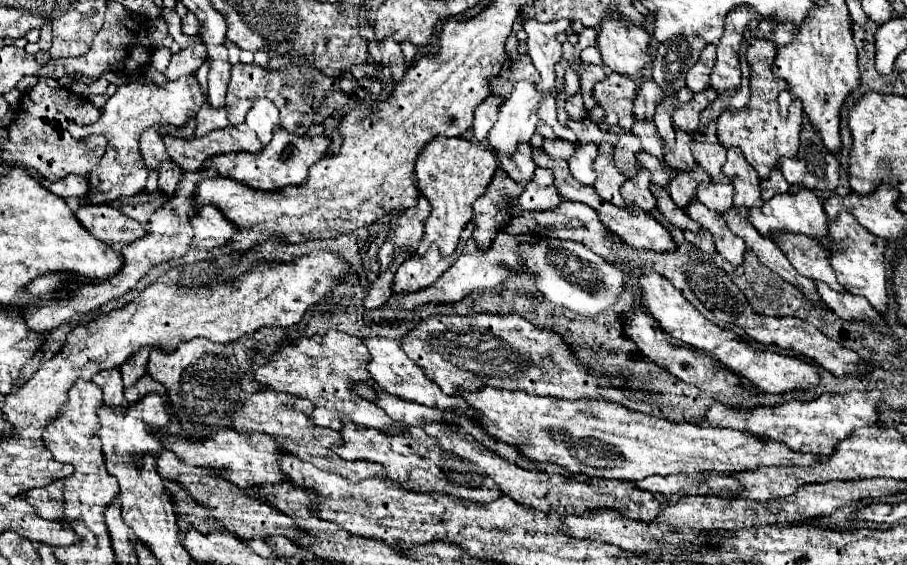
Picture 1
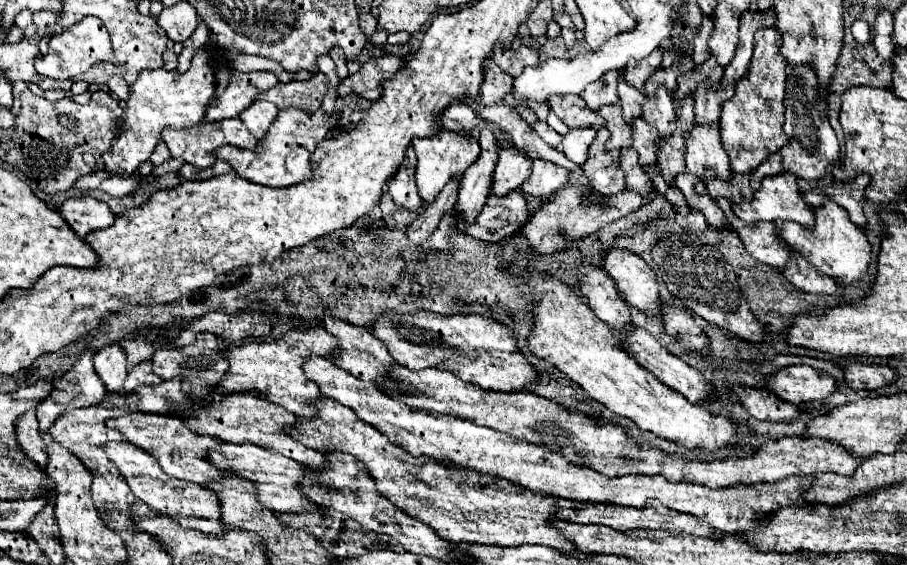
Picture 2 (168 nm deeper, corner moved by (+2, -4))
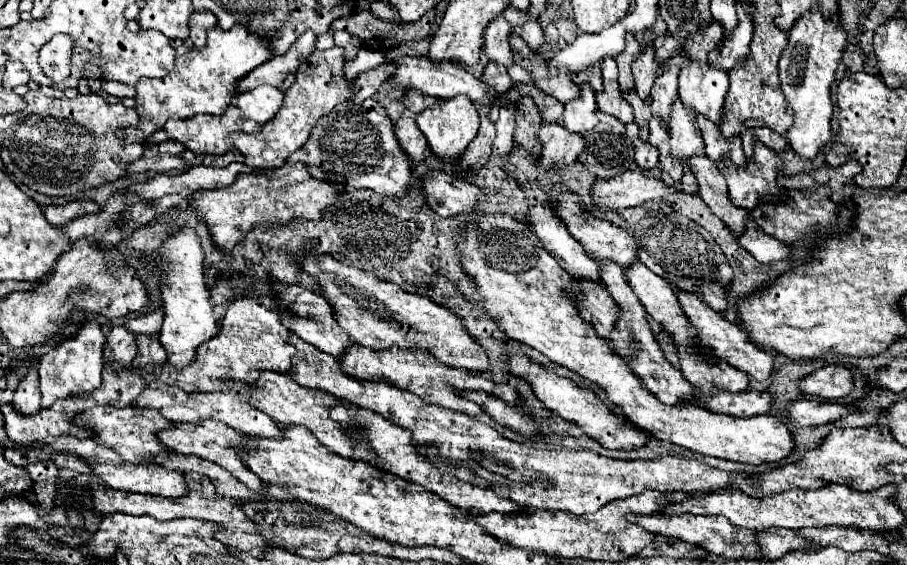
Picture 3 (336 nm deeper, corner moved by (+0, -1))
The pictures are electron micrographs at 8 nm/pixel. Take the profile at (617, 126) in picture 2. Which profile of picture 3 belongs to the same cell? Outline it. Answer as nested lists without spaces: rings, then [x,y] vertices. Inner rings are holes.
[[[606,58],[602,62],[602,80],[604,80],[602,96],[596,96],[598,110],[618,118],[622,124],[634,122],[634,112],[630,104],[622,98],[622,92],[618,90],[618,68],[612,58]]]

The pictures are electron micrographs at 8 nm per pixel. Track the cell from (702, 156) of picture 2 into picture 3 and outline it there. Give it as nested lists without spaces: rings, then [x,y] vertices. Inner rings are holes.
[[[688,62],[680,70],[680,100],[696,116],[708,118],[714,126],[722,124],[728,74],[708,62]]]

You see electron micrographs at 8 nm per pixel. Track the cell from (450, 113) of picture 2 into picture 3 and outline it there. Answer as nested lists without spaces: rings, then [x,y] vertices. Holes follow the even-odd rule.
[[[406,92],[404,94],[404,106],[408,110],[412,110],[414,114],[424,112],[426,108],[430,108],[430,106],[434,106],[438,102],[442,102],[442,100],[436,100],[434,96],[422,96],[422,92]]]

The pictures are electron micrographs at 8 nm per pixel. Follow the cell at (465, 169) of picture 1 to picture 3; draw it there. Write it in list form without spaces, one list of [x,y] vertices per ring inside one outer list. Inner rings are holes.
[[[456,96],[456,100],[444,100],[442,104],[436,104],[422,114],[416,116],[416,124],[422,130],[422,134],[428,140],[428,146],[436,158],[450,158],[456,160],[462,156],[466,146],[478,136],[480,118],[478,112],[474,112],[474,104],[466,100],[466,96]]]

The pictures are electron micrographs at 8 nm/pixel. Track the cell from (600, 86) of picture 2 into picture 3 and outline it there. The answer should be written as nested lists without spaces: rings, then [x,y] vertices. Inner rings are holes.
[[[588,68],[586,72],[580,72],[578,76],[570,76],[570,78],[572,78],[574,84],[578,84],[578,86],[590,84],[596,94],[602,92],[602,72],[600,72],[598,68]]]

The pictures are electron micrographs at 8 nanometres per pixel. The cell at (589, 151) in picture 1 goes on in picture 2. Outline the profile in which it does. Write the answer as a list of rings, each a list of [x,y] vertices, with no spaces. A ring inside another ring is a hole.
[[[592,127],[570,129],[568,135],[562,137],[560,151],[564,151],[564,155],[570,161],[574,161],[576,165],[584,165],[584,161],[588,159],[588,147],[590,147],[594,135],[596,135],[596,129],[592,129]]]

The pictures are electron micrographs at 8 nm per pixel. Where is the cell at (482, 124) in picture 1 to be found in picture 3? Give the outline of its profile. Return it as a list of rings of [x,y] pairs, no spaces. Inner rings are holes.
[[[498,16],[498,20],[492,20],[486,28],[486,36],[484,36],[484,54],[490,62],[502,64],[506,68],[510,68],[514,64],[512,60],[512,48],[510,48],[510,24],[504,20],[504,16]]]

